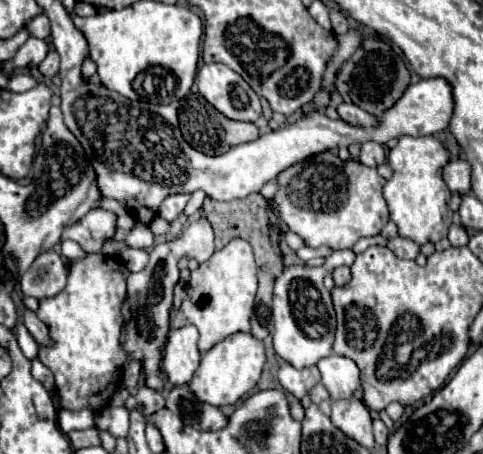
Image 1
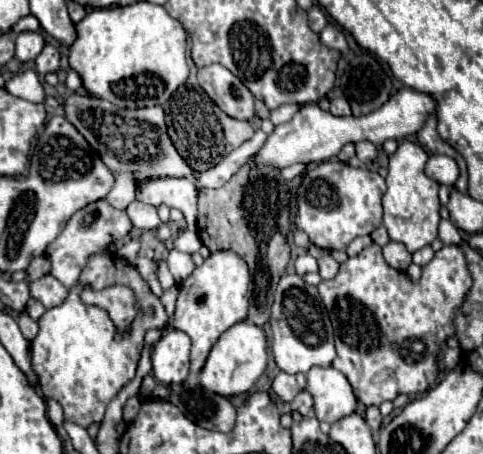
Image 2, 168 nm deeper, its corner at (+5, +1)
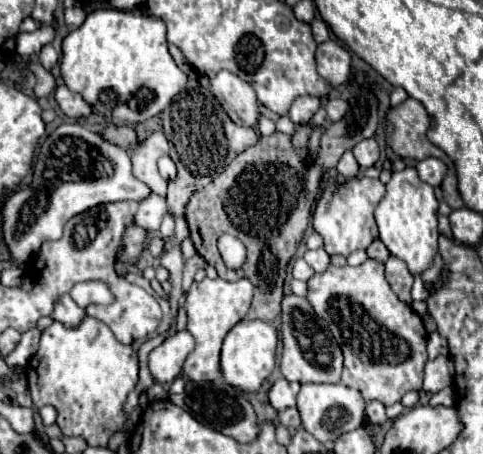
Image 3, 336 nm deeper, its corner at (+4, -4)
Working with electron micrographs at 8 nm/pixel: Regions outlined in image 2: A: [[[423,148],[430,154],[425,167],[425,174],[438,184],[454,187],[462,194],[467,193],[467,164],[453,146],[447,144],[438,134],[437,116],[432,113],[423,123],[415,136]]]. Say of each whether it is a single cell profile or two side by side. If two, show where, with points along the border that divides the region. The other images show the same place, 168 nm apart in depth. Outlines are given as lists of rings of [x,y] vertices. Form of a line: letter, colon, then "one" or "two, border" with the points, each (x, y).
A: two, border (430, 154), (440, 153), (449, 155), (456, 162), (459, 173), (453, 184), (454, 186)

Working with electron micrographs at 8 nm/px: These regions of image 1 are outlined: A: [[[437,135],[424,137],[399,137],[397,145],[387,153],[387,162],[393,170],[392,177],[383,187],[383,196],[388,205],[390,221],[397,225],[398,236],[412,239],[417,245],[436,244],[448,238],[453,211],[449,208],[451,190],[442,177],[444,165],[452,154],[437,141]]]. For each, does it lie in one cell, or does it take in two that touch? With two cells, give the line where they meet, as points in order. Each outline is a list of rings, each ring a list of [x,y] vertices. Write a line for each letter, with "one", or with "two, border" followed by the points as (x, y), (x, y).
A: one

